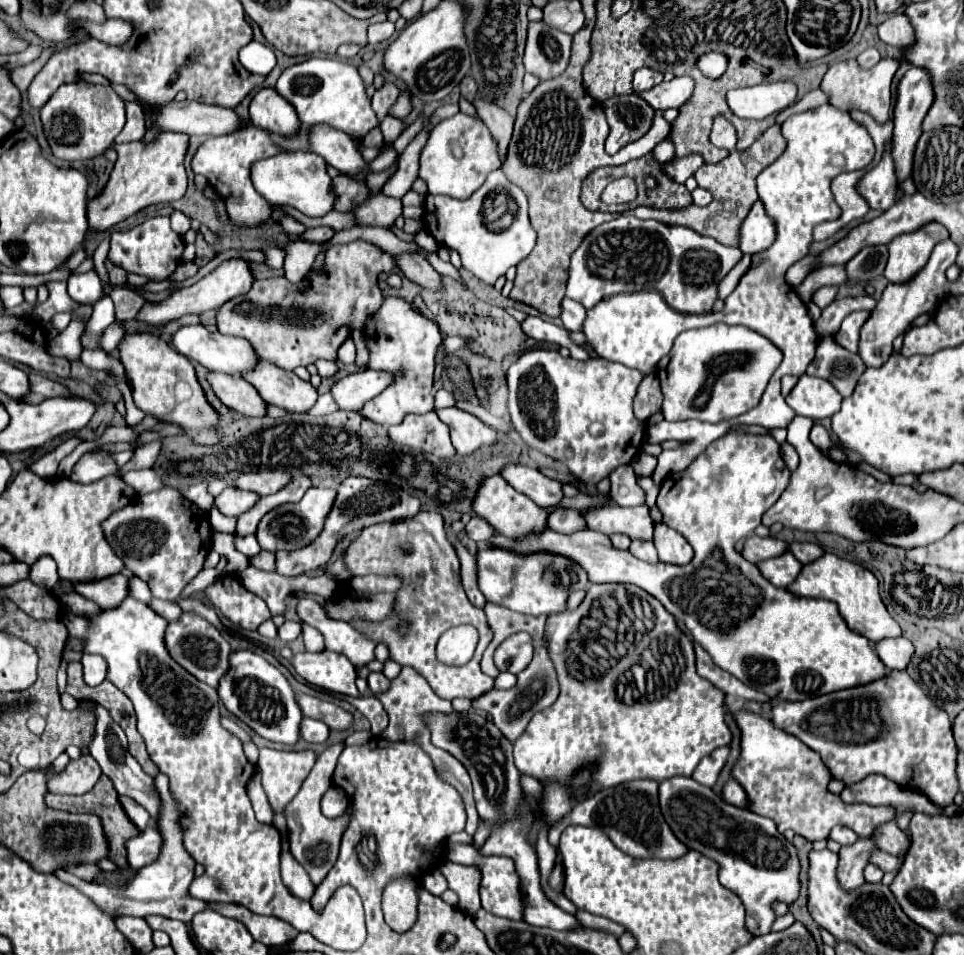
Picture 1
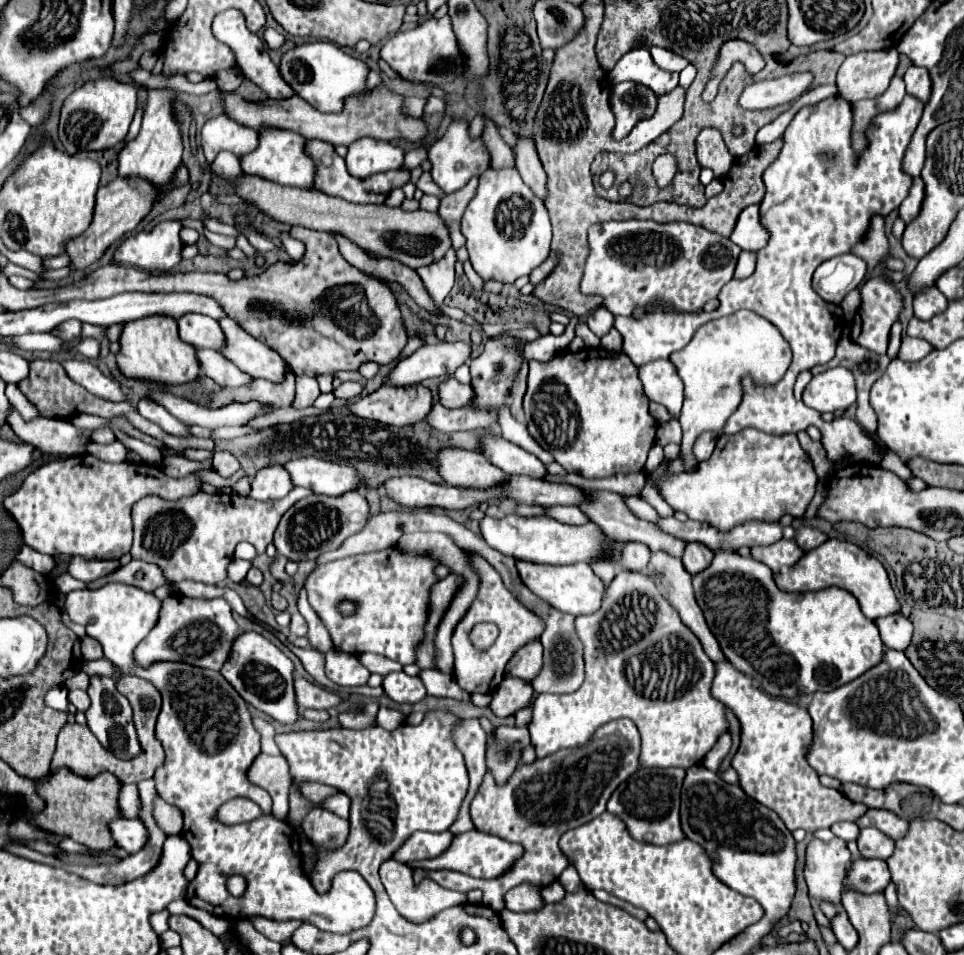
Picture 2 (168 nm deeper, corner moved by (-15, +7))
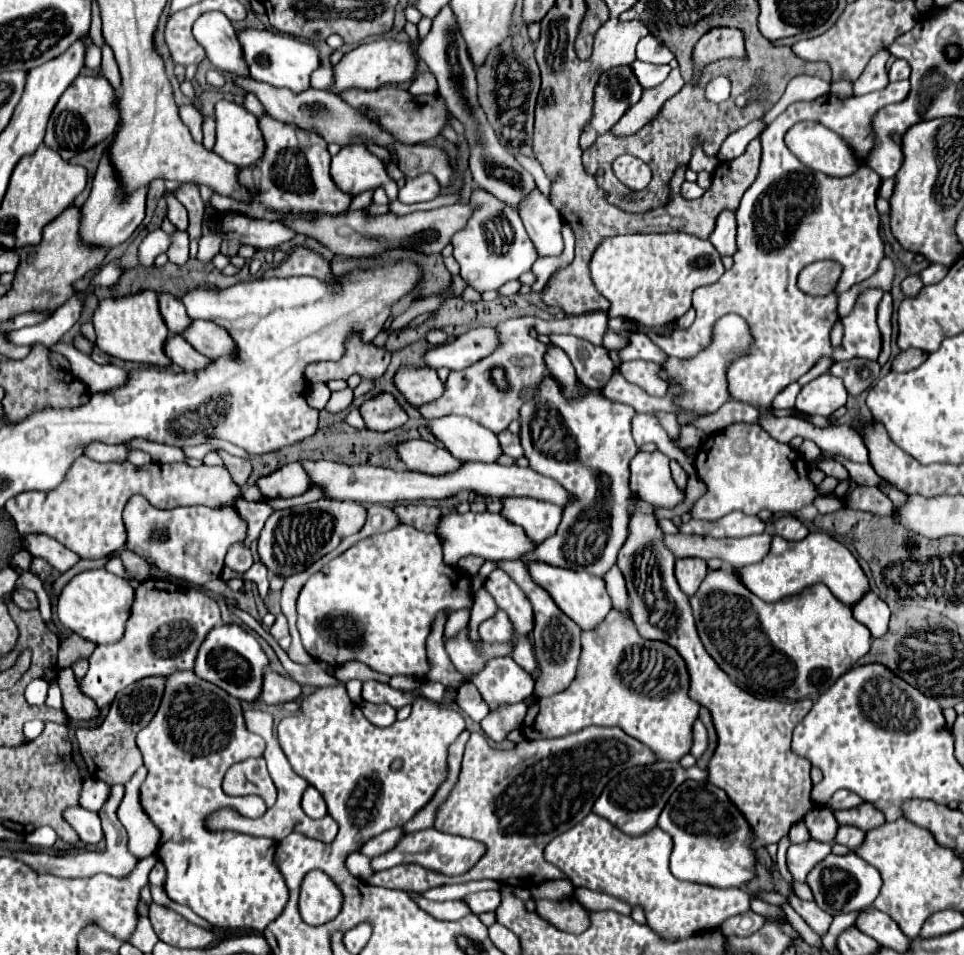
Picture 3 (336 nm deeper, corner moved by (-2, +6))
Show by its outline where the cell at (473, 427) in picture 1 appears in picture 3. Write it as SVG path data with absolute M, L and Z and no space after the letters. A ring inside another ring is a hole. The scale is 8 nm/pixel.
M399 367L393 377L393 385L411 405L423 405L443 395L443 381L437 377L435 369L427 367Z

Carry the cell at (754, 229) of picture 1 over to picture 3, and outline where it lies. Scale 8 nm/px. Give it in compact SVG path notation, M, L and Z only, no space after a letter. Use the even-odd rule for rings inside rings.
M723 211L717 217L717 225L715 225L713 233L709 235L709 241L715 245L715 249L719 249L721 255L733 255L737 251L735 233L737 233L735 213L733 211Z

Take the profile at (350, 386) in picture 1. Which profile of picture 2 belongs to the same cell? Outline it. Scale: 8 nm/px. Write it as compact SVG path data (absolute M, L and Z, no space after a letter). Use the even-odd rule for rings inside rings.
M464 342L424 344L412 356L400 360L384 378L384 386L408 386L426 378L454 374L470 356L470 346Z

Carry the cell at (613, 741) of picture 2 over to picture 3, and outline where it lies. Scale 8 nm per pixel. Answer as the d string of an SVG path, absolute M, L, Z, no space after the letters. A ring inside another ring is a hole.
M591 727L559 739L525 739L511 751L497 751L489 747L481 733L471 733L465 745L459 779L443 805L439 805L433 827L437 831L443 829L443 833L483 841L485 855L475 863L475 867L457 877L407 863L377 871L367 879L367 883L423 893L433 887L475 879L493 879L523 889L531 889L549 879L563 879L565 873L543 859L545 845L591 813L595 799L611 777L627 767L655 761L657 757L647 749L647 745L627 737L621 729Z

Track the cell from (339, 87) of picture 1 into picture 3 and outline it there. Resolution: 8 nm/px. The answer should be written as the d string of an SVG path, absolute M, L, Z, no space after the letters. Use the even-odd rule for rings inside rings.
M237 29L237 39L241 43L243 59L249 67L249 75L257 81L269 83L273 87L285 87L295 93L309 89L309 75L319 67L319 53L313 45L303 43L291 35L273 33L267 29Z

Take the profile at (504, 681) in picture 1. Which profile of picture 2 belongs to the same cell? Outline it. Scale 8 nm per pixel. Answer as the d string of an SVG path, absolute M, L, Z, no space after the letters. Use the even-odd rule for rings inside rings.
M506 676L506 678L498 684L498 688L494 690L490 708L492 708L492 712L494 712L496 716L504 718L504 716L516 714L518 710L530 706L532 696L534 696L534 690L532 690L532 686L530 686L526 680Z

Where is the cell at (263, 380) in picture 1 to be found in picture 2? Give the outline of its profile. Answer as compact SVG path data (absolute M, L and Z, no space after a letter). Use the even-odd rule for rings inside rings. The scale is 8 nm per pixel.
M228 316L220 320L220 326L228 336L228 348L222 354L232 360L242 372L270 382L282 382L286 378L290 368L280 354L252 338Z

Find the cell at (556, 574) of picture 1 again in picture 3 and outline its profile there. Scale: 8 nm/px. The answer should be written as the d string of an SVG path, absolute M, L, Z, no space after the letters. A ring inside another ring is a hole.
M527 563L531 577L543 587L547 589L547 593L553 597L553 601L557 603L557 607L571 617L583 631L593 631L597 629L597 625L607 617L607 613L613 609L611 597L605 589L605 581L591 575L591 573L575 573L575 571L567 571L561 567L551 567L547 563Z

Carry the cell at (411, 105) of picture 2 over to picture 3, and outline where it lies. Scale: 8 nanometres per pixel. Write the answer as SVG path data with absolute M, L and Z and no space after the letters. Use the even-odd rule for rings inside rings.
M431 71L417 73L417 77L411 81L411 86L408 91L414 97L423 95L423 93L435 93L435 91L437 91L437 81L435 81L435 75L433 75Z

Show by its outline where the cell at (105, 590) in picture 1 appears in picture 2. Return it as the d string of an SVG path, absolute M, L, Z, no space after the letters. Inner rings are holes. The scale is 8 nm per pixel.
M72 558L68 572L82 580L82 582L94 582L98 578L104 578L120 568L120 560L86 560L86 558Z

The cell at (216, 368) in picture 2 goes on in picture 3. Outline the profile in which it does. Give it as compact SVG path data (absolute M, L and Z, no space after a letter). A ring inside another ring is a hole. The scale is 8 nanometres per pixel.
M169 333L167 343L165 343L165 355L177 363L181 369L191 369L191 371L199 371L203 369L203 365L207 365L207 357L197 353L187 341L183 341L183 337L177 337L173 333Z

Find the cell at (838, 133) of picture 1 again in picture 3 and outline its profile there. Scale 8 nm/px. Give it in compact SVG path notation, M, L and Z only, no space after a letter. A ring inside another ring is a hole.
M895 81L895 83L889 83L885 89L867 93L863 97L853 95L847 99L839 99L833 93L827 93L827 95L817 97L813 101L801 101L801 103L789 105L785 109L785 113L781 113L759 135L761 149L763 149L761 169L759 169L755 183L747 189L747 193L741 199L739 209L737 209L737 253L733 255L733 267L723 273L719 283L699 287L693 293L693 309L697 311L697 317L689 329L673 331L663 341L659 341L659 335L649 333L653 343L659 345L669 357L691 359L697 353L701 353L703 349L707 349L707 345L711 343L711 337L713 337L713 325L719 317L723 317L727 313L741 315L749 325L751 345L749 345L745 355L737 357L727 367L727 383L729 383L731 397L741 401L741 403L749 403L749 405L757 407L763 415L759 425L767 433L771 433L773 439L777 439L781 443L789 443L793 437L801 435L803 439L815 441L823 449L825 455L839 453L839 455L845 455L847 459L859 461L859 463L867 463L867 447L863 445L863 439L859 435L855 435L855 431L849 425L833 425L833 427L821 429L821 427L815 427L815 425L801 421L801 419L791 419L791 417L777 419L769 413L769 407L771 407L773 397L781 389L785 389L787 385L797 381L801 375L805 375L817 363L817 359L823 355L831 355L831 357L835 357L835 361L847 361L847 359L855 359L855 357L865 357L865 359L877 361L877 357L881 353L881 333L879 333L876 321L878 305L883 298L881 289L869 289L859 297L855 309L847 317L843 317L843 343L839 347L831 345L831 329L837 321L841 321L841 317L837 313L837 297L843 291L851 289L853 285L875 275L881 259L885 257L885 253L883 253L885 245L883 245L883 239L879 237L879 213L875 209L875 199L879 193L881 177L877 173L871 173L869 169L865 169L863 173L853 173L851 177L829 177L823 173L811 173L811 169L801 165L795 159L795 155L787 149L783 137L795 123L809 119L809 121L819 121L819 123L827 125L829 129L833 129L835 133L839 133L843 137L849 135L847 139L851 139L851 147L855 147L855 151L859 151L859 153L867 153L867 149L871 149L871 125L867 125L867 121L871 121L873 115L877 113L877 109L885 107L887 103L903 101L903 97L907 93L909 93L909 81ZM861 111L875 111L875 113L861 113ZM859 115L861 115L861 125L859 123L851 125L851 119L859 119ZM823 259L831 259L831 261L841 263L843 273L847 275L847 281L839 281L835 291L829 293L827 297L813 297L813 295L803 293L797 287L799 271L803 267L807 267L809 263L823 261Z

